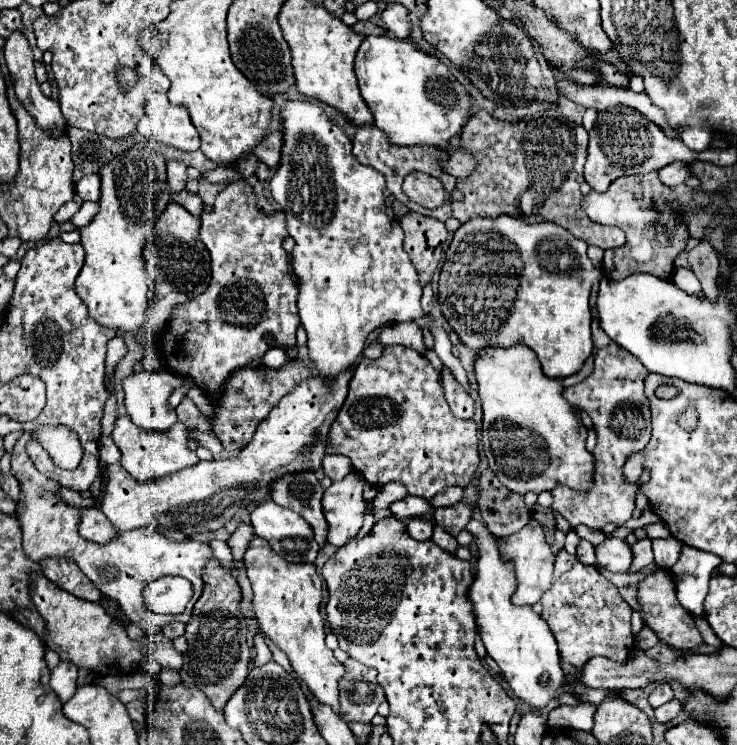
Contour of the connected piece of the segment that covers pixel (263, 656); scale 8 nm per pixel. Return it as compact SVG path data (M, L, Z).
M257 630L255 632L255 638L253 638L253 648L255 648L255 666L263 666L263 664L267 664L269 660L273 660L273 654L271 654L271 650L269 650L269 646L267 646L267 642L265 642L265 636L263 636L263 632L261 630Z

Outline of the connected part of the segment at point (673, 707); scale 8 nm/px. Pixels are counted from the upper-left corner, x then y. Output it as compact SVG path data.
M673 698L667 704L655 708L655 716L657 716L659 722L671 722L681 712L681 708L683 708L683 704L677 698Z

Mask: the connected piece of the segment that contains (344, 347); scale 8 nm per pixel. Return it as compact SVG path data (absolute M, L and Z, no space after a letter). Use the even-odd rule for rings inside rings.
M287 102L287 106L281 110L281 118L285 122L285 146L283 146L283 156L281 156L281 164L275 170L273 178L271 178L271 194L273 198L279 202L281 210L287 214L287 228L289 228L289 236L295 238L295 248L291 254L291 262L293 262L293 272L299 278L299 298L297 298L297 308L299 308L299 316L301 316L301 324L307 332L307 348L309 348L309 358L313 362L313 374L321 376L327 384L331 384L341 372L351 370L355 366L355 360L363 354L363 348L367 344L367 336L377 330L379 326L385 326L389 322L407 322L407 320L415 320L419 316L423 316L423 308L421 308L421 284L419 284L419 274L411 262L411 258L407 256L407 252L403 250L403 230L399 228L397 220L389 218L385 214L385 180L383 174L379 174L377 170L373 170L371 166L363 166L355 160L353 156L353 144L351 140L343 134L341 128L337 128L327 116L325 112L311 102Z

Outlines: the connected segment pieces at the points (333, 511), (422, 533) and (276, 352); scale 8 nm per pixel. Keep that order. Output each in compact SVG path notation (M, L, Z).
M349 472L343 480L333 482L323 496L323 512L329 524L329 544L343 546L355 538L363 526L369 502L363 498L367 482L359 472Z
M411 518L407 522L407 532L415 538L415 540L427 540L433 534L433 522L429 518Z
M271 348L271 352L267 352L267 356L263 358L265 366L267 368L275 368L275 370L277 368L283 368L287 364L287 360L289 360L289 356L281 348Z

